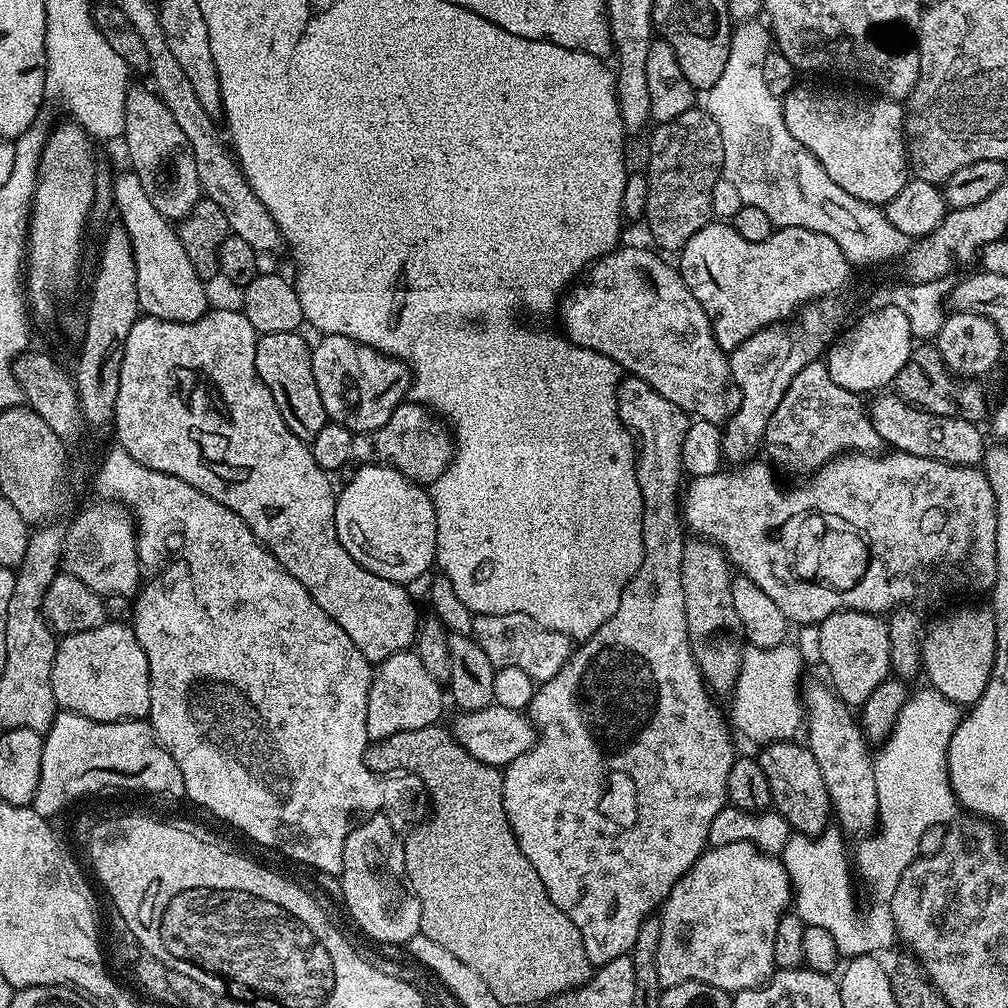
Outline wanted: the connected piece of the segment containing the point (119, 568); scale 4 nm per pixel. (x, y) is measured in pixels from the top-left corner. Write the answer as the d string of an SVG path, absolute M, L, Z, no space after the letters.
M96 502L80 512L64 533L63 571L86 582L99 596L127 596L141 587L142 562L136 551L136 525L127 508L116 502Z

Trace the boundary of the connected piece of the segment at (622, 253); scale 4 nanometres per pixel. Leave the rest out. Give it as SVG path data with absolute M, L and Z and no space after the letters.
M618 246L613 252L601 256L587 269L583 279L571 285L558 308L563 335L573 344L610 358L625 373L637 376L658 390L662 398L670 398L670 402L682 411L689 414L696 411L699 419L723 425L736 411L738 393L730 383L728 356L714 338L712 320L706 310L702 310L698 298L690 294L686 282L680 277L679 267L672 265L671 268L663 260L665 257L651 247L624 247Z

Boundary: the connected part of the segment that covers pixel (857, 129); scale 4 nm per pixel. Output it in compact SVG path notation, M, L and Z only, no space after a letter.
M797 86L783 97L786 128L821 163L830 178L848 194L868 204L883 206L906 186L910 179L910 165L904 138L905 105L899 100L875 98L855 100L852 96L835 96L832 92L815 92L812 88Z

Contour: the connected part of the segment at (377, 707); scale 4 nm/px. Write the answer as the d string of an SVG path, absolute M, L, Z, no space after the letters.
M414 650L390 654L390 658L375 665L372 674L372 685L366 702L369 741L390 738L390 734L402 734L402 730L422 730L431 724L440 724L444 700L446 704L441 681L430 676Z

